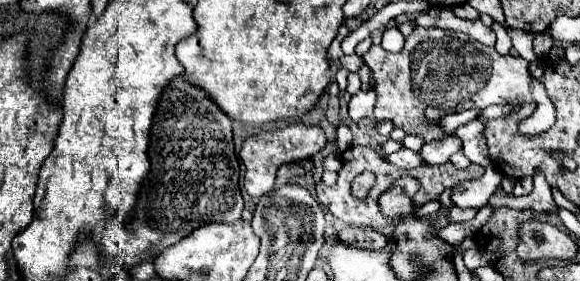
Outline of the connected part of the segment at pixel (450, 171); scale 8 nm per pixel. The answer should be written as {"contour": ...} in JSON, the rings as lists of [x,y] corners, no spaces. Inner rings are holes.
{"contour":[[[450,162],[442,166],[420,166],[418,168],[418,182],[420,188],[414,194],[414,208],[420,208],[426,202],[438,200],[438,196],[448,190],[450,186],[468,180],[468,178],[480,178],[484,174],[484,166],[470,164],[466,170],[454,168]]]}

